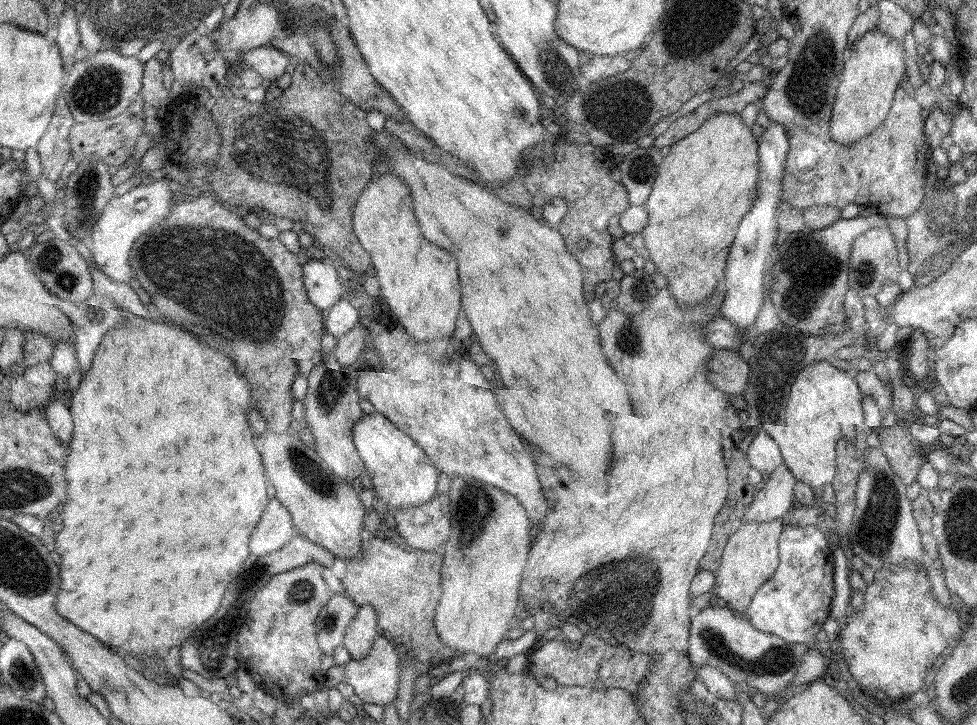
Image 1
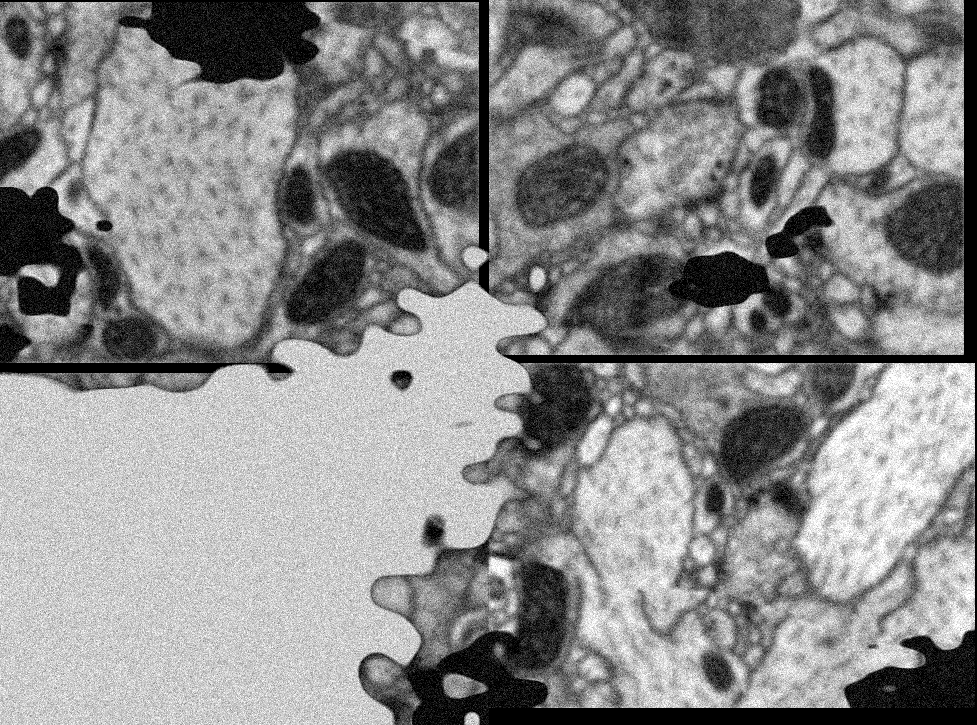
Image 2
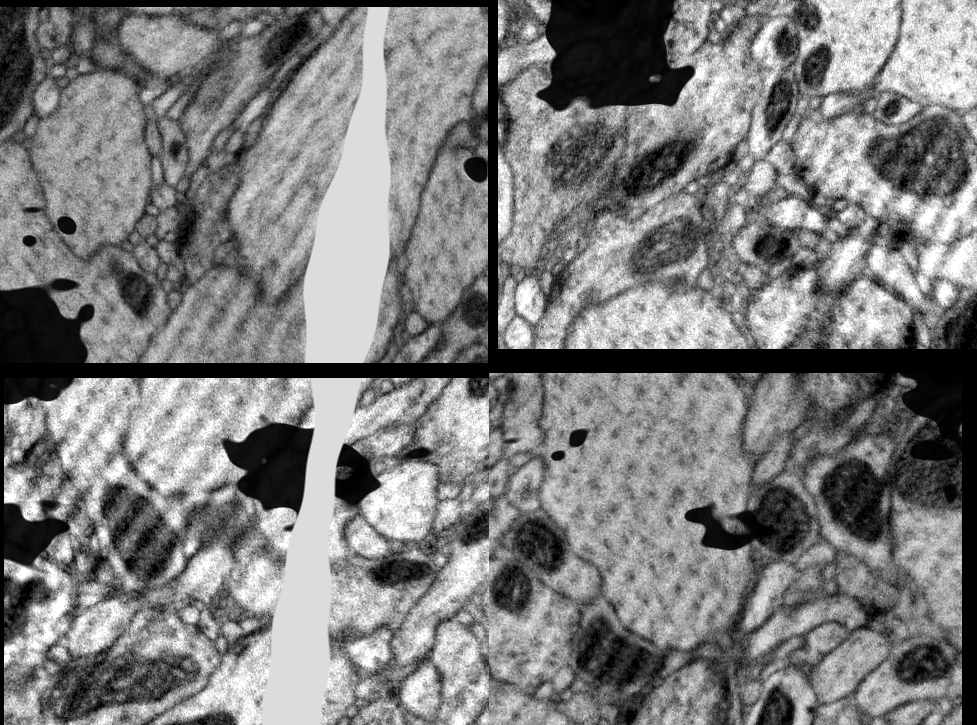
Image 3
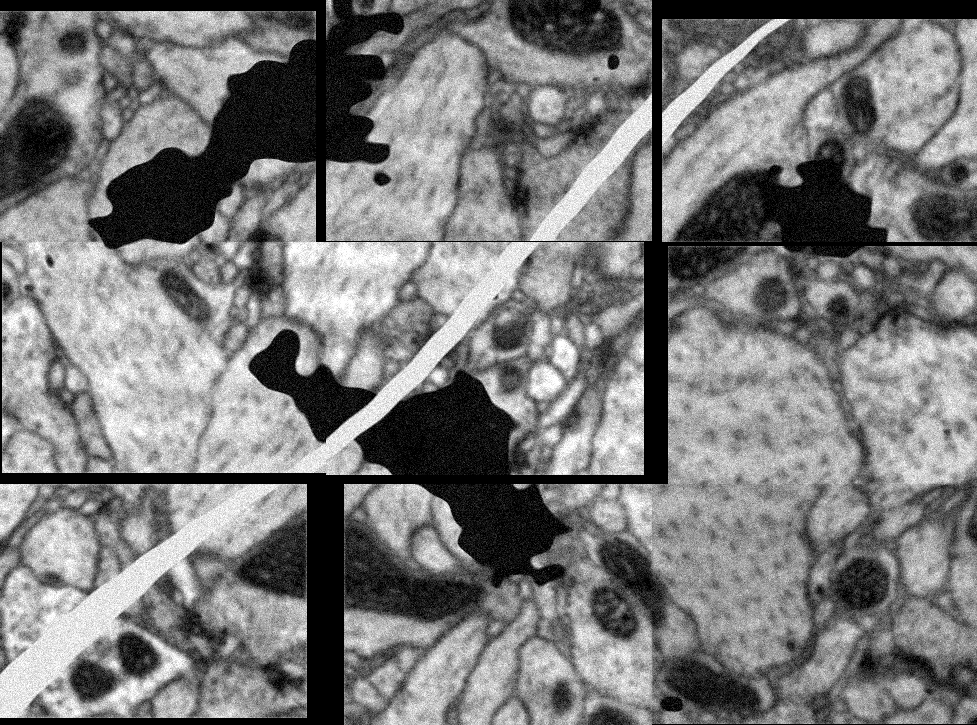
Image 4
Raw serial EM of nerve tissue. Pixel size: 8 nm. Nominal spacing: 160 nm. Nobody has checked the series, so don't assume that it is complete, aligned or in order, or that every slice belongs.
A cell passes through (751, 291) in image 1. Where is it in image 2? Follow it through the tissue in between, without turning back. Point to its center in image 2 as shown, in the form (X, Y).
(591, 450)

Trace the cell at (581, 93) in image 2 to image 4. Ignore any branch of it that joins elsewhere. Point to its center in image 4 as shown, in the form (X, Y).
(547, 105)

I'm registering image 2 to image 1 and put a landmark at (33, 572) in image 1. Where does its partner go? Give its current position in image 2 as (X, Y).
(311, 283)

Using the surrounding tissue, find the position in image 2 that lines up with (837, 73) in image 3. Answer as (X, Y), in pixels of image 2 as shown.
(841, 135)

